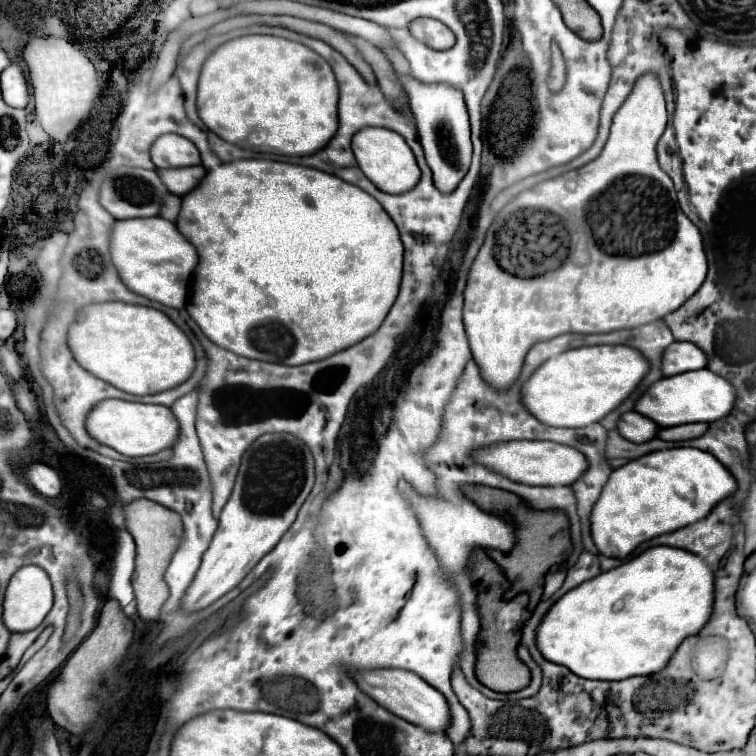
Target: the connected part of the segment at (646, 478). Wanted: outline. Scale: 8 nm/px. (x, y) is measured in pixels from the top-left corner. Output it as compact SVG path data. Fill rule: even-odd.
M674 447L664 451L654 451L642 455L620 469L614 469L598 503L592 509L592 539L598 551L606 557L626 559L638 545L660 537L664 533L672 533L686 525L692 525L704 519L720 501L730 497L738 489L738 483L730 471L710 453L694 449L694 447Z

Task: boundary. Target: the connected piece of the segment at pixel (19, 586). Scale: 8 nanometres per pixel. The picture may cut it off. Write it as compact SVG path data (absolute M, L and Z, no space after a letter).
M26 565L14 573L4 595L4 621L12 633L26 633L42 625L54 605L54 591L48 573L36 565Z

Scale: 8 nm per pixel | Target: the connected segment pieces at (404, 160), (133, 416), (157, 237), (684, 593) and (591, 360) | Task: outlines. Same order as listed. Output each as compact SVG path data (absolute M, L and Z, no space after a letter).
M382 127L362 129L352 139L352 151L354 151L358 167L364 171L364 175L384 193L392 193L392 195L406 193L406 191L414 189L414 185L420 181L420 169L414 161L412 149L394 131L388 131Z
M106 399L98 407L94 407L90 411L86 427L88 433L96 437L96 441L110 445L112 449L116 449L126 457L144 457L170 449L174 447L180 435L180 425L174 413L170 411L170 407L144 405L144 403L132 403L122 399Z
M164 217L116 221L112 227L110 249L112 261L130 291L166 307L186 307L188 283L194 267L198 265L198 253L194 245L190 245L190 241L178 233L178 227L172 221Z
M652 547L620 567L578 585L556 601L538 627L538 649L552 663L560 663L584 679L622 681L636 675L652 675L670 663L686 637L700 633L710 621L712 605L714 571L702 557L676 547Z
M628 345L578 347L552 357L522 387L522 403L542 423L554 427L588 427L618 409L648 375L650 363Z

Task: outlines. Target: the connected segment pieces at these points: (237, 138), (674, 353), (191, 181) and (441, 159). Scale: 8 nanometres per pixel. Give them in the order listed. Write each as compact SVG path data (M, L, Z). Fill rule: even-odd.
M244 35L244 37L238 37L238 39L226 41L206 59L202 73L200 73L200 81L198 81L198 115L210 131L214 131L218 137L222 137L228 143L246 141L258 151L278 153L278 155L288 155L288 157L312 155L312 153L324 149L328 145L330 137L334 137L336 131L338 131L338 83L336 83L336 77L332 73L332 67L322 57L318 57L318 53L304 47L302 43L288 41L284 37L274 37L274 35Z
M674 343L666 349L662 357L662 373L666 377L686 373L692 369L702 369L708 365L706 353L694 343Z
M196 165L196 167L182 167L182 169L158 169L158 173L162 173L162 181L166 181L170 193L184 197L202 181L206 169L202 165Z
M408 79L404 89L410 99L410 111L416 119L418 137L424 147L428 167L434 173L434 185L440 193L452 193L468 173L472 157L470 121L464 95L448 83L420 83L416 79Z

